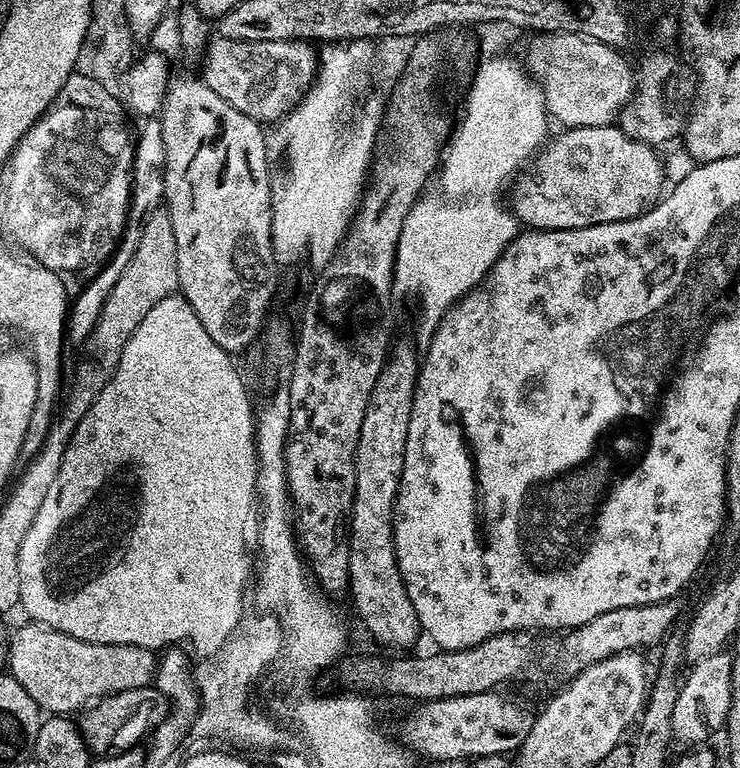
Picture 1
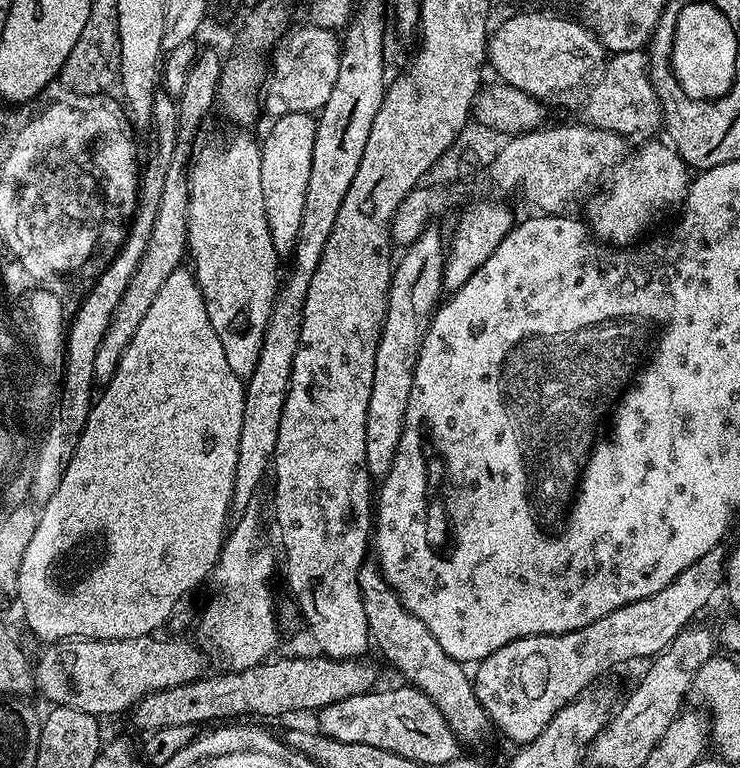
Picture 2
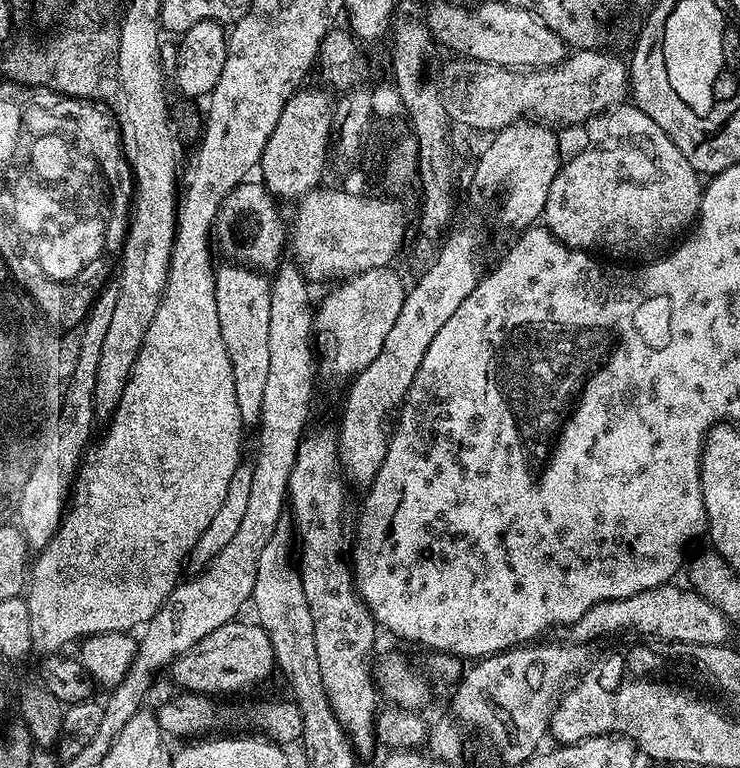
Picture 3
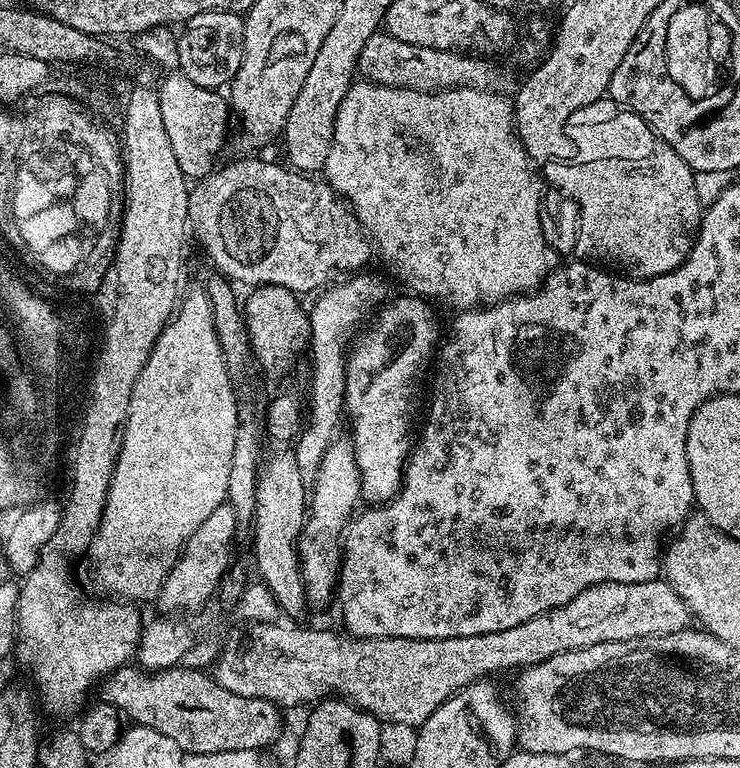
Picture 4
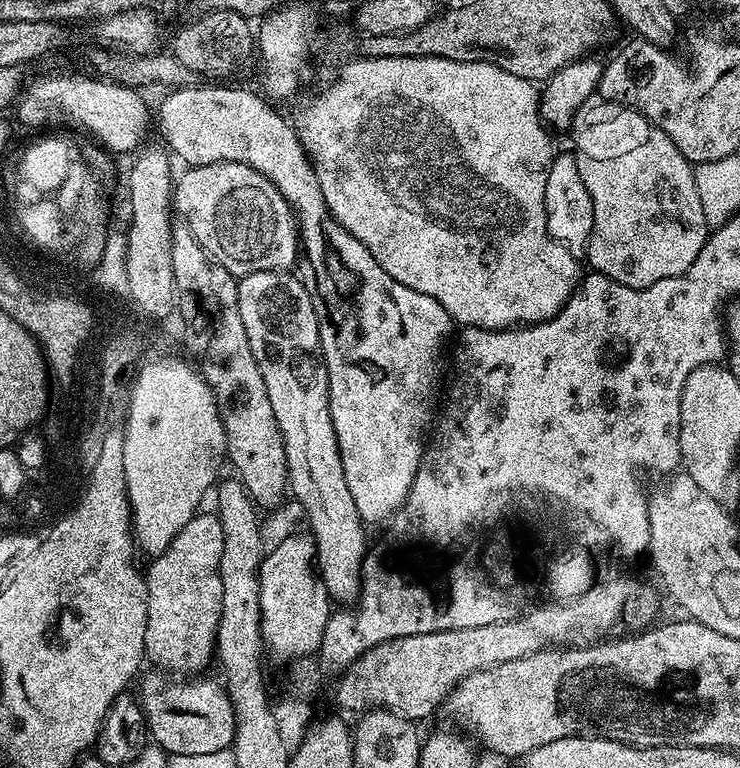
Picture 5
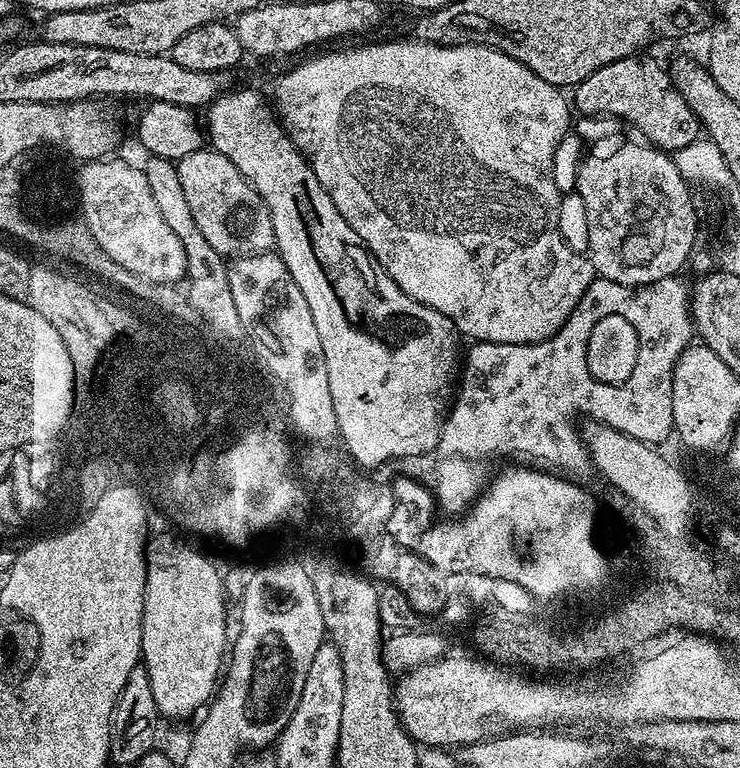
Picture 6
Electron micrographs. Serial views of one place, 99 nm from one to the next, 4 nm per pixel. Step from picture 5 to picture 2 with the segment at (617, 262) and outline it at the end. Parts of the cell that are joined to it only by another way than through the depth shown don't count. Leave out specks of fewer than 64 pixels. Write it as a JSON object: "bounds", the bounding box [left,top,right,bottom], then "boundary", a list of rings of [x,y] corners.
{"bounds":[586,142,690,246],"boundary":[[[652,142],[641,143],[644,145],[611,173],[612,181],[610,176],[605,192],[597,191],[587,201],[586,223],[592,235],[609,246],[635,245],[641,239],[639,236],[655,222],[656,216],[675,204],[677,207],[688,194],[690,169],[684,159],[667,143],[648,143]]]}

